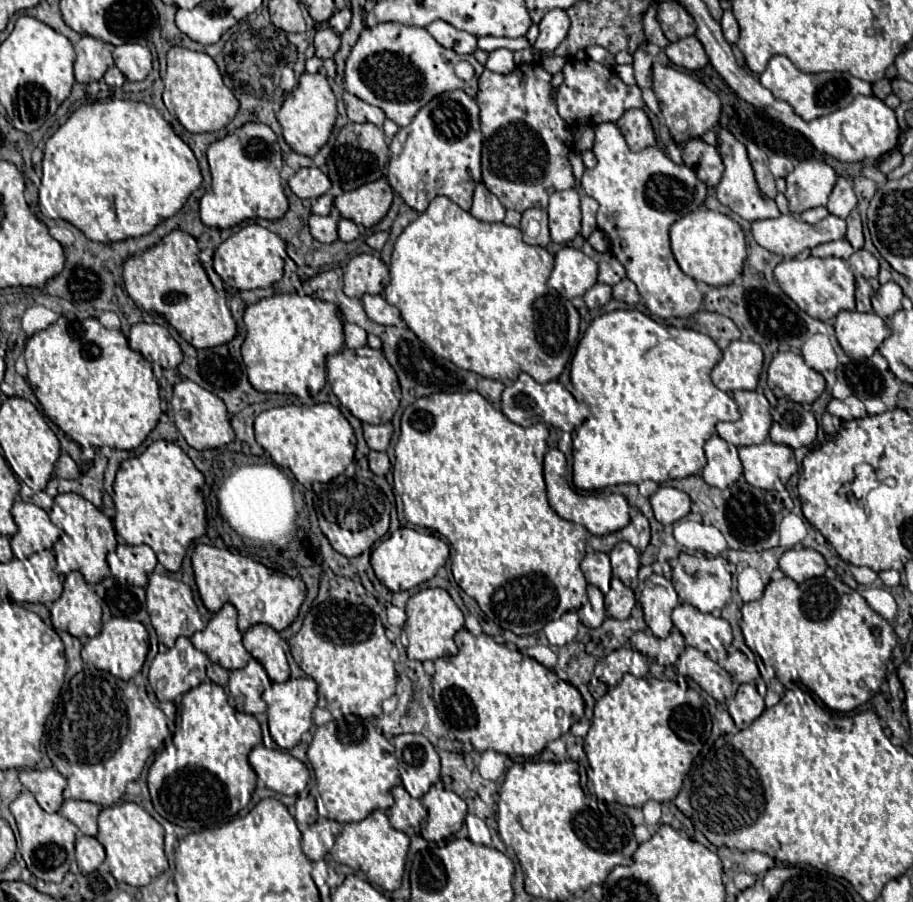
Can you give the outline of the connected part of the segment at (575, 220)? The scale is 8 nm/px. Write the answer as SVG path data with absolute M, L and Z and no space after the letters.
M580 181L568 191L550 195L548 219L554 243L568 243L580 233Z

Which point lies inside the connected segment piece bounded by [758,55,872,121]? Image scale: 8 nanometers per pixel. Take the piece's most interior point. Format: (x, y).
(811, 96)

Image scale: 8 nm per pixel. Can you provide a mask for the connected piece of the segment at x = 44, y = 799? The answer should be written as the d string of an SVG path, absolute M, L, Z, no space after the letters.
M54 766L38 771L24 769L20 771L20 783L36 797L40 807L48 813L56 813L64 801L62 791L66 787L66 779L56 771Z

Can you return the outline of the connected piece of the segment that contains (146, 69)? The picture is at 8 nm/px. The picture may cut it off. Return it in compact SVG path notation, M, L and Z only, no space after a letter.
M124 43L114 47L114 63L128 81L144 81L152 71L152 55L148 47L138 43Z

